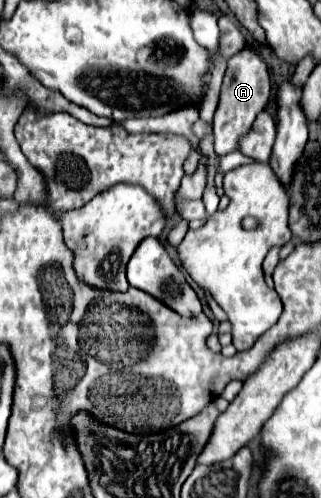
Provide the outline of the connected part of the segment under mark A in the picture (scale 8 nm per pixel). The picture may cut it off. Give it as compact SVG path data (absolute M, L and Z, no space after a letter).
M240 50L228 58L228 70L224 74L220 102L214 112L214 150L216 154L228 154L238 150L240 138L248 134L256 116L270 100L270 76L266 62L254 50Z

